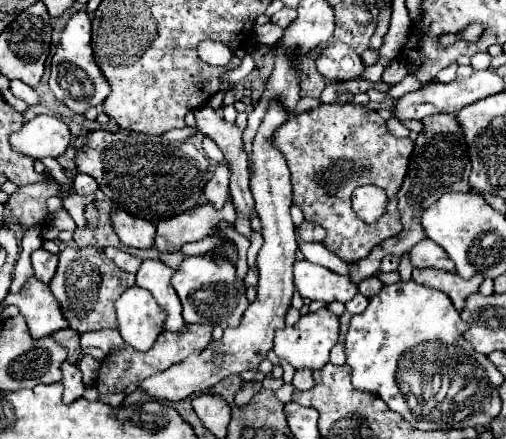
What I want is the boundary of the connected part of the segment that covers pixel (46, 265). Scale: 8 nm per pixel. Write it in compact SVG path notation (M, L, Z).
M44 248L32 252L32 266L34 266L34 274L40 282L50 282L54 272L56 272L56 264L58 264L58 256L46 252Z

